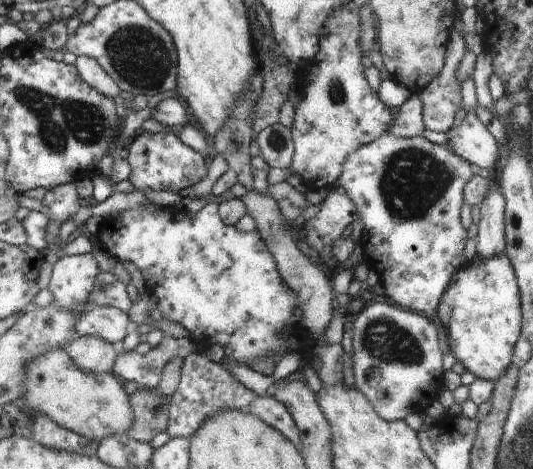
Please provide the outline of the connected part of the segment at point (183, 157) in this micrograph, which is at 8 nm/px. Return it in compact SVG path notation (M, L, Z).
M144 132L142 135L133 139L133 143L129 145L129 153L127 153L126 161L131 167L131 175L129 175L128 181L135 186L135 190L139 190L142 193L151 189L151 191L171 191L179 194L181 190L195 186L207 175L204 155L195 152L191 147L187 147L179 139L177 132L169 134Z

